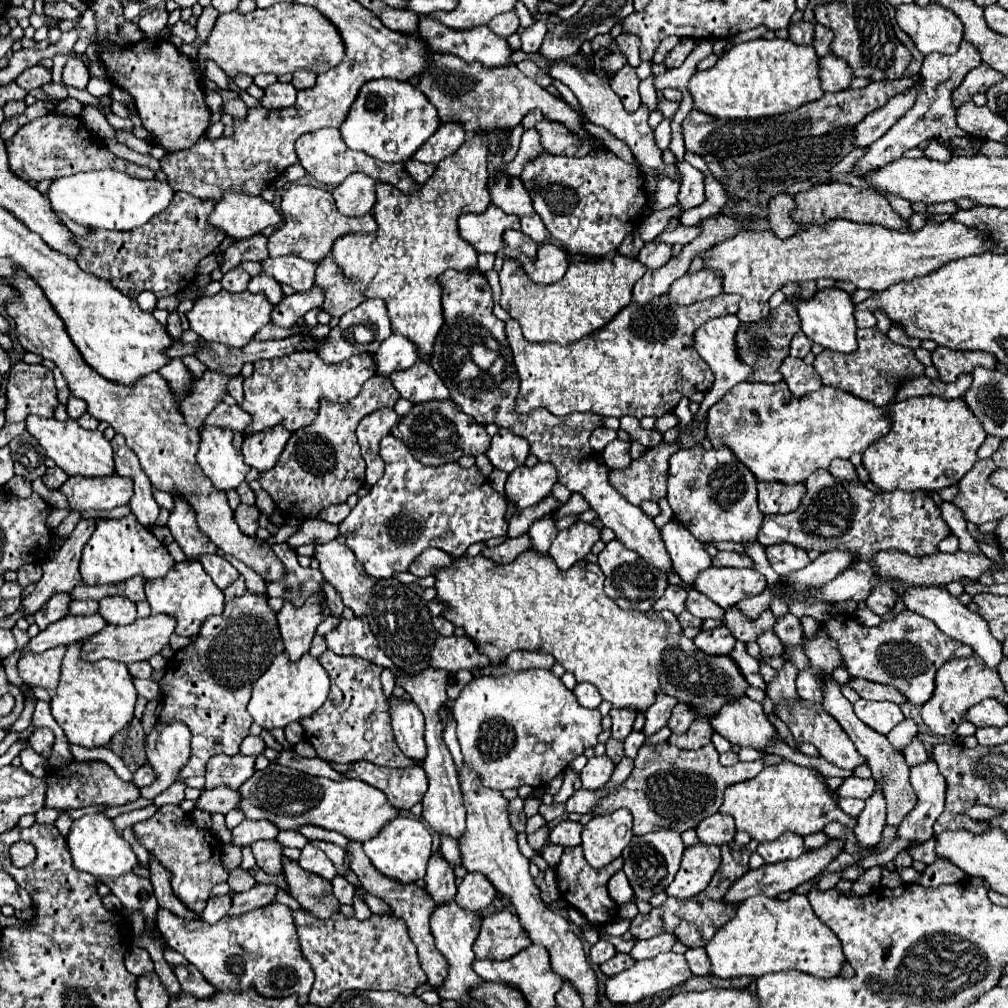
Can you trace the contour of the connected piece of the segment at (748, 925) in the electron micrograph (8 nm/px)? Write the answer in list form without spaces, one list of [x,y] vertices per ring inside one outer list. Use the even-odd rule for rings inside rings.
[[[793,894],[789,900],[767,896],[747,898],[739,904],[737,916],[715,932],[705,950],[711,960],[713,974],[719,978],[759,978],[781,970],[801,970],[819,978],[833,978],[839,976],[845,964],[839,938],[811,912],[807,896],[799,894]]]

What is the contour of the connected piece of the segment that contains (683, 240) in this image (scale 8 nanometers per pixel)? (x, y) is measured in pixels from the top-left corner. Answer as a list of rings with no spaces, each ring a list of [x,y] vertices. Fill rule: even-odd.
[[[681,224],[675,232],[663,232],[663,234],[659,234],[657,240],[667,240],[667,244],[687,244],[687,242],[691,242],[697,234],[699,234],[699,228],[697,228],[697,226],[687,228],[687,226]]]

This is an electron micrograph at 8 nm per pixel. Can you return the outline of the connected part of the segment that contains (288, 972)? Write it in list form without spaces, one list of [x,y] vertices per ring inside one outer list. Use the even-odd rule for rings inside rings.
[[[273,902],[261,910],[251,910],[239,916],[225,916],[217,924],[207,924],[201,918],[183,920],[181,916],[175,916],[169,910],[159,908],[157,924],[167,946],[183,954],[187,962],[191,962],[215,990],[241,992],[247,988],[255,988],[261,996],[267,996],[267,998],[285,998],[285,996],[297,994],[301,1006],[309,1002],[309,990],[313,986],[313,968],[301,954],[301,946],[299,946],[295,922],[293,922],[293,912],[289,906]]]

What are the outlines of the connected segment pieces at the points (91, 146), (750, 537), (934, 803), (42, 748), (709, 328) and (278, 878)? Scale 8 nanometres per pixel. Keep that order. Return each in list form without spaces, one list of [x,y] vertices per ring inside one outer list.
[[[47,114],[43,118],[37,118],[25,126],[21,126],[17,130],[17,134],[9,140],[5,140],[5,148],[7,148],[7,154],[9,154],[9,168],[11,172],[15,172],[15,176],[19,176],[21,180],[33,180],[33,182],[41,182],[45,178],[51,178],[51,180],[57,180],[57,178],[63,178],[63,176],[73,176],[77,172],[83,172],[83,170],[105,170],[105,168],[113,168],[113,170],[127,170],[133,168],[133,164],[129,166],[127,160],[121,160],[117,158],[115,154],[111,154],[107,150],[107,146],[99,146],[99,140],[83,126],[81,118],[77,116],[65,116],[65,114]]]
[[[679,448],[669,458],[667,500],[673,510],[673,518],[701,542],[755,542],[763,522],[763,514],[757,508],[755,486],[757,480],[753,482],[753,472],[745,464],[739,464],[731,448]]]
[[[927,758],[925,764],[911,766],[911,786],[915,788],[919,800],[907,814],[907,820],[899,826],[897,834],[899,838],[923,844],[933,838],[933,824],[945,806],[945,780],[933,758]]]
[[[37,728],[37,730],[33,732],[33,736],[29,738],[29,742],[31,742],[31,748],[33,748],[37,754],[47,756],[49,750],[51,750],[51,746],[53,746],[53,742],[55,742],[55,734],[53,734],[49,728]]]
[[[725,316],[725,318],[715,318],[715,320],[709,320],[703,328],[699,328],[699,332],[695,332],[695,350],[699,352],[699,356],[709,364],[709,368],[713,370],[715,374],[715,380],[713,380],[713,386],[711,390],[705,394],[703,402],[699,404],[699,412],[695,414],[695,420],[701,422],[709,408],[713,404],[717,404],[735,384],[747,380],[751,374],[753,374],[753,368],[749,364],[745,364],[739,354],[737,354],[737,342],[735,342],[735,334],[737,334],[737,328],[739,328],[739,318],[737,316]]]
[[[259,868],[259,872],[257,873],[253,870],[250,870],[249,873],[251,873],[255,877],[257,883],[277,884],[278,887],[289,893],[289,889],[283,874],[269,875],[265,873],[261,868]]]

